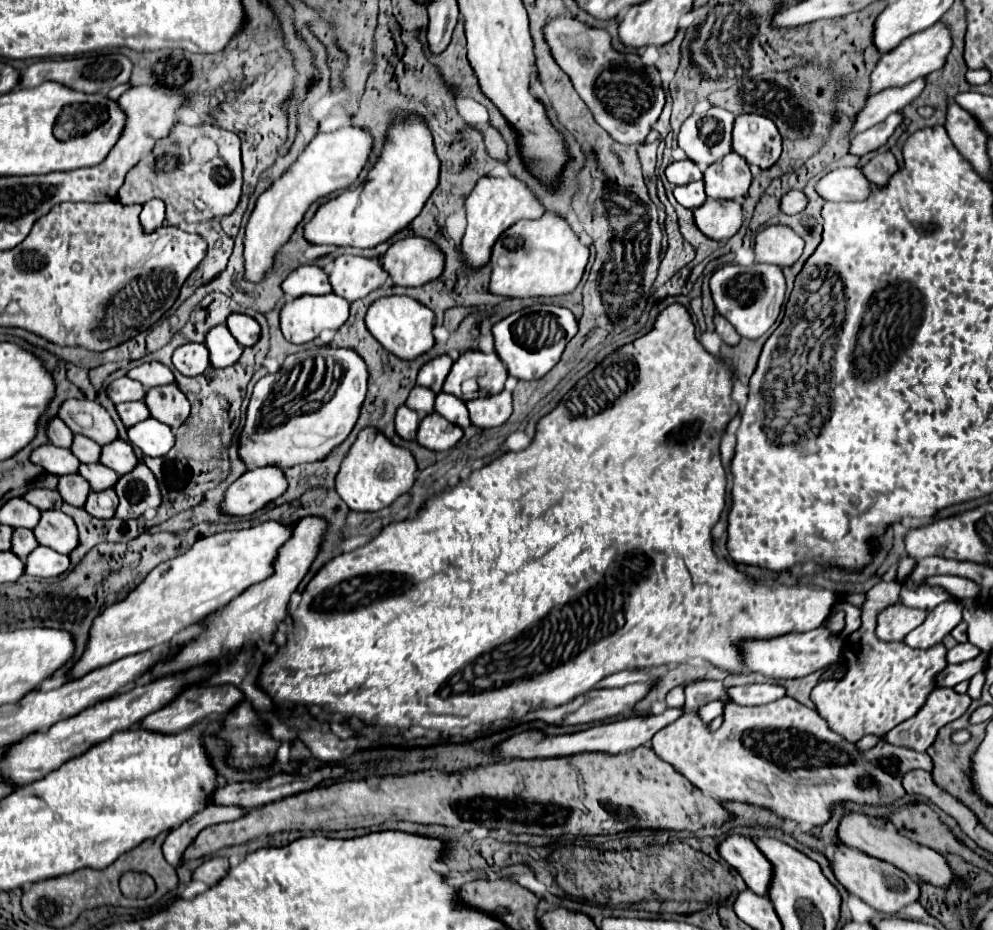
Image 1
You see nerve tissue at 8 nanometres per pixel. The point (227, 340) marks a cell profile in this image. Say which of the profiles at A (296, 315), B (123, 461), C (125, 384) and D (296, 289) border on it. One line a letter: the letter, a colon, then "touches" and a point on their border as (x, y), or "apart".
A: apart
B: apart
C: apart
D: apart

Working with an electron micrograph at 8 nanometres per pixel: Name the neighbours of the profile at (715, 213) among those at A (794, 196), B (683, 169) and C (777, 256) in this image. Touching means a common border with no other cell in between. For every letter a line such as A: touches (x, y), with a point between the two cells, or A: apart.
A: apart
B: apart
C: apart

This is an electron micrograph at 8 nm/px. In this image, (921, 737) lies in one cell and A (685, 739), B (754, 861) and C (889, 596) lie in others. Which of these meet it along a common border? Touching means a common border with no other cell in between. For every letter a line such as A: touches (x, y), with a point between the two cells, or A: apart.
A: touches (887, 743)
B: apart
C: touches (898, 723)

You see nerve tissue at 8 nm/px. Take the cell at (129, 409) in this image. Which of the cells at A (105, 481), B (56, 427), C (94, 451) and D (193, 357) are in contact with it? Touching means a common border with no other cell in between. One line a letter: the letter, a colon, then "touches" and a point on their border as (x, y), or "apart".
A: apart
B: apart
C: apart
D: apart

